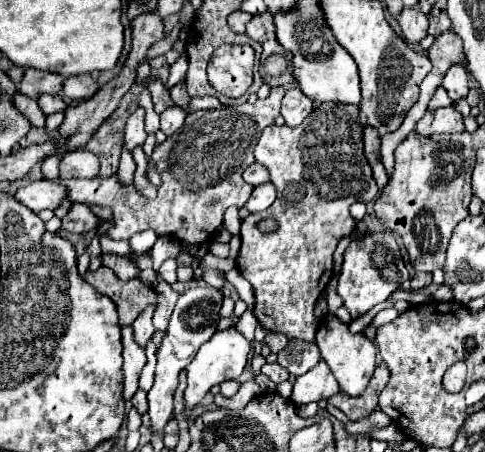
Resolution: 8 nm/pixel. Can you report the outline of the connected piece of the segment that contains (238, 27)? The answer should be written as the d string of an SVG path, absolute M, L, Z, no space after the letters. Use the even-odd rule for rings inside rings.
M237 10L237 12L233 12L233 14L229 16L229 26L231 26L231 30L233 30L235 34L243 34L243 32L245 32L245 24L247 24L251 18L253 18L253 14Z

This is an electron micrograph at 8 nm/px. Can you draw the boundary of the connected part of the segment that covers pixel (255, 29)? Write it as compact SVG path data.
M265 12L261 16L255 16L247 24L247 36L253 38L255 42L259 42L263 46L261 60L265 60L273 52L285 54L285 48L281 44L277 44L277 40L275 40L275 34L273 34L273 18L271 18L269 12Z

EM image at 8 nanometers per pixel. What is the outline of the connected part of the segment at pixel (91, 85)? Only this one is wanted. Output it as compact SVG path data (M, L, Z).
M91 74L67 78L65 84L63 84L63 96L69 98L69 100L87 100L97 90L99 90L99 86L97 86L97 82Z

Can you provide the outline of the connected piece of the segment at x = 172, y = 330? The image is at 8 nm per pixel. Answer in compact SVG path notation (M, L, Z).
M197 286L191 288L187 292L183 292L177 300L177 306L173 310L171 322L167 326L165 338L157 350L157 372L155 372L155 384L153 388L147 392L147 400L149 400L149 418L151 418L151 434L159 436L163 434L167 420L173 412L173 392L177 388L177 376L179 372L193 360L193 356L197 354L199 346L203 342L207 342L213 334L215 334L215 324L219 320L217 312L221 308L221 298L223 292L215 290L211 286Z

